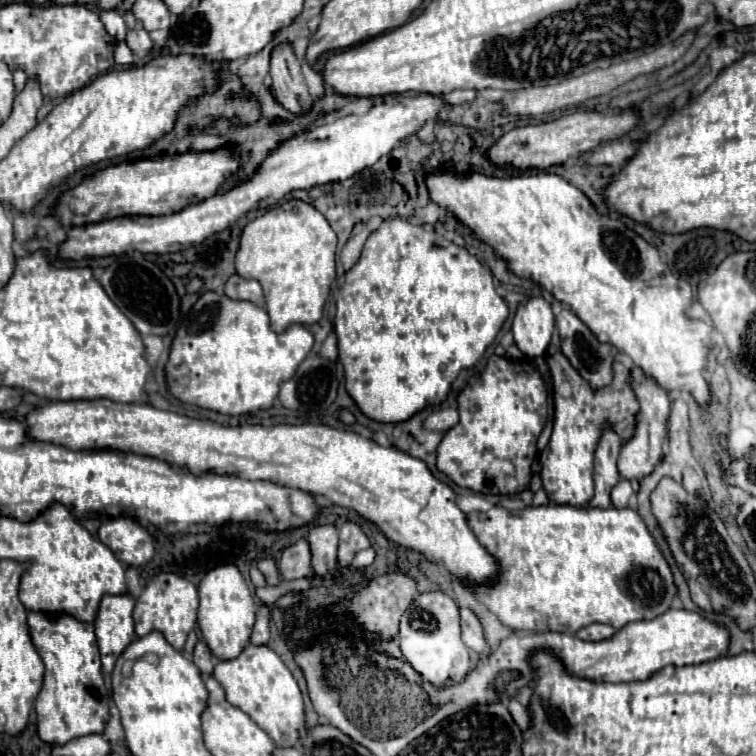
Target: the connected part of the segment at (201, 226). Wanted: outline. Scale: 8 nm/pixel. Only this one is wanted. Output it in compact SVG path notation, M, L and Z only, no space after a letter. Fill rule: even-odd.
M400 94L386 104L374 106L366 114L348 114L326 126L314 124L298 136L284 140L268 154L248 180L242 180L230 190L202 200L200 204L190 204L188 208L168 216L120 216L116 220L72 228L66 242L60 246L60 256L80 260L84 256L124 254L130 248L144 254L166 254L202 244L214 232L222 232L232 226L246 212L270 208L296 188L310 190L320 184L340 182L366 166L376 164L400 140L418 132L428 120L436 120L444 106L446 102L432 94L422 94L418 98Z

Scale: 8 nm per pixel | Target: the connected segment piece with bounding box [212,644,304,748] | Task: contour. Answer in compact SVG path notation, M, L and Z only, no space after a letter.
M248 644L240 656L232 660L218 660L212 676L224 688L228 702L246 712L272 740L276 746L296 746L300 728L304 726L304 702L296 680L284 666L280 656L268 646Z

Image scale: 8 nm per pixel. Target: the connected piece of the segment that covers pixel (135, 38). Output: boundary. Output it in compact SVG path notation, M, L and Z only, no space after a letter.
M140 28L140 30L128 30L126 44L128 44L128 48L130 48L138 58L148 56L150 50L152 50L152 40L150 40L150 36L148 36L148 32L146 32L144 28Z

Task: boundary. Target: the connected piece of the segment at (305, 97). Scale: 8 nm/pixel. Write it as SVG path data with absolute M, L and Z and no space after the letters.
M282 42L282 44L276 44L272 48L272 56L270 56L270 76L272 76L272 88L274 88L274 96L276 100L286 108L290 110L292 114L304 114L310 110L310 106L314 104L314 96L308 92L308 86L302 78L302 72L300 72L300 62L294 54L294 48L290 42Z

